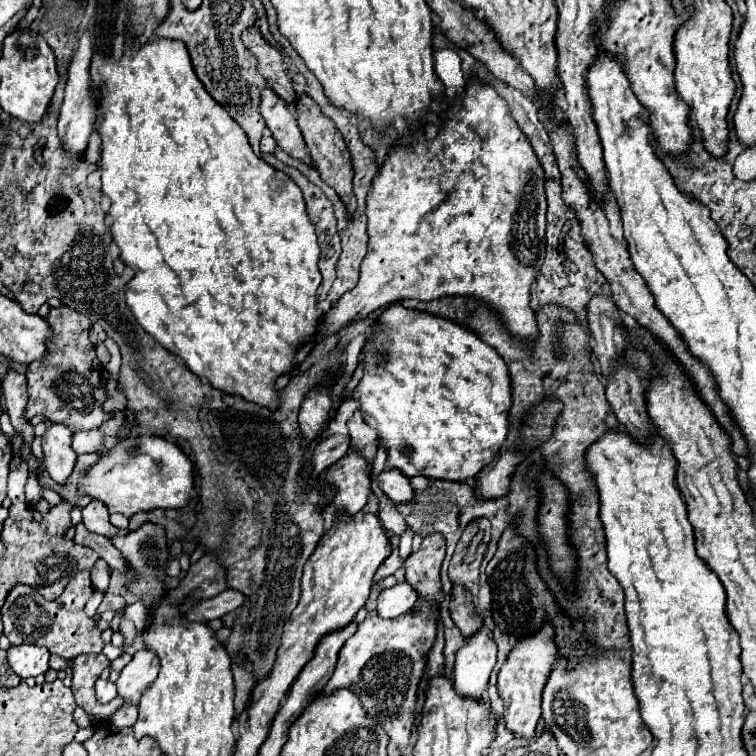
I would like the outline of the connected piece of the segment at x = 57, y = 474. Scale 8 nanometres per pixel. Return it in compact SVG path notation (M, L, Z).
M52 424L42 436L42 452L48 476L58 486L64 486L78 458L76 452L72 450L72 432L66 426Z

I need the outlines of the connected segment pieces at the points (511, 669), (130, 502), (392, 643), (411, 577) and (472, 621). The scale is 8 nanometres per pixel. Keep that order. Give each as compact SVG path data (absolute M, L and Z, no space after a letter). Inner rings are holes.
M544 626L540 632L526 636L522 642L518 642L518 646L508 654L506 664L502 666L500 674L498 674L498 694L504 702L504 724L506 728L522 740L532 740L534 732L536 732L536 724L542 716L542 702L540 702L540 694L546 686L546 680L550 676L550 670L554 666L554 658L558 656L558 648L552 640L554 630L552 626Z
M136 436L126 438L108 450L80 480L82 494L102 500L110 512L132 516L154 508L184 508L194 490L194 462L174 442L162 436Z
M428 604L414 614L384 620L376 612L368 612L366 620L358 624L358 630L340 650L336 670L324 694L332 694L338 688L352 688L360 698L360 704L372 718L386 730L390 742L402 752L410 744L410 730L414 726L416 692L426 670L426 654L432 650L436 640L436 614Z
M432 534L422 540L422 550L412 554L404 562L406 582L418 592L434 608L440 608L444 600L444 592L440 586L440 566L446 554L444 536Z
M454 586L452 588L452 602L450 602L450 614L454 624L460 628L464 638L470 638L472 634L480 632L484 626L484 620L476 614L472 596L466 588Z

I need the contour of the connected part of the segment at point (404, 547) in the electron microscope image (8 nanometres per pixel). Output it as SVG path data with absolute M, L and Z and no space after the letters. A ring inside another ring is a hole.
M410 528L400 536L400 562L404 562L408 554L412 554L412 530Z

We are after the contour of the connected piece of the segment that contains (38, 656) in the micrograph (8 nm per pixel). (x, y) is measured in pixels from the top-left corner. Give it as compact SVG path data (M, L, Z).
M20 644L8 648L8 664L22 678L46 674L50 670L48 660L50 652L34 644Z

